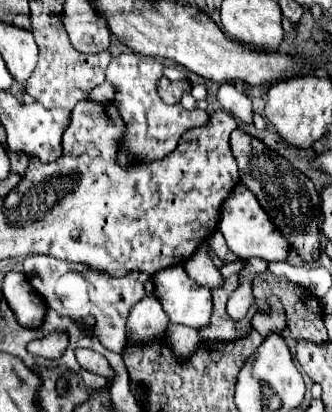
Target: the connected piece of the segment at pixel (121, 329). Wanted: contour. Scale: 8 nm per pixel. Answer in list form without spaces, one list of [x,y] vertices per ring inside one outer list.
[[[29,255],[23,261],[23,273],[29,277],[29,283],[37,293],[41,293],[51,309],[59,315],[73,319],[77,325],[85,317],[93,317],[95,325],[85,333],[95,335],[101,345],[113,353],[121,353],[127,341],[125,323],[131,307],[153,293],[153,279],[147,273],[127,273],[125,277],[111,277],[107,273],[91,271],[81,263],[63,263],[61,259],[51,259],[47,255]]]

